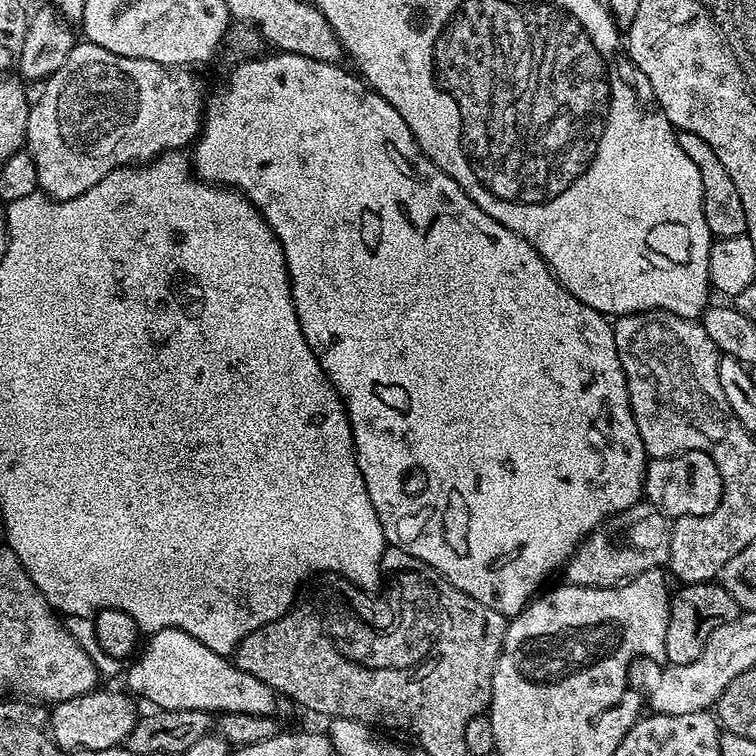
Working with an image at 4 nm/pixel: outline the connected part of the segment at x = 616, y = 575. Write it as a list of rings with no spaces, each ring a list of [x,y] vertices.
[[[647,502],[635,504],[616,513],[615,516],[609,516],[604,523],[599,524],[593,530],[592,535],[585,536],[581,540],[563,569],[563,579],[569,584],[577,584],[583,588],[614,588],[618,584],[623,584],[625,580],[632,580],[635,576],[641,576],[646,570],[664,568],[668,563],[671,537],[672,524],[669,517],[663,516],[653,504]]]

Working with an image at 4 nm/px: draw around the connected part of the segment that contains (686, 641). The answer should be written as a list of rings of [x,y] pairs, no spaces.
[[[718,582],[686,584],[677,589],[671,593],[668,606],[664,655],[668,664],[689,664],[702,654],[710,634],[714,634],[718,626],[737,620],[741,610]]]

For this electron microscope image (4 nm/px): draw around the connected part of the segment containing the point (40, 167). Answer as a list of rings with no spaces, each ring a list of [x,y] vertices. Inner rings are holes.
[[[76,42],[73,49],[70,50],[66,62],[62,63],[61,68],[56,73],[43,81],[42,87],[44,89],[41,90],[40,97],[37,100],[35,97],[34,103],[28,109],[26,151],[34,158],[36,183],[39,191],[46,196],[51,196],[54,200],[69,200],[70,198],[78,198],[78,194],[86,194],[86,190],[90,190],[90,186],[98,186],[98,182],[102,182],[102,178],[106,178],[106,174],[110,174],[115,168],[144,166],[164,152],[187,149],[200,134],[202,113],[206,108],[206,91],[204,92],[203,86],[200,85],[199,78],[187,67],[159,64],[158,62],[150,62],[146,58],[126,58],[122,54],[110,54],[110,50],[87,42]]]

